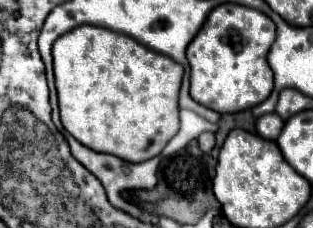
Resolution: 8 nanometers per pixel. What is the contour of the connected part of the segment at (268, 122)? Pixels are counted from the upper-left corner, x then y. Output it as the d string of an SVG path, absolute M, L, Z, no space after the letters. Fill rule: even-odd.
M268 113L268 115L262 115L258 121L256 121L256 129L258 129L258 135L264 137L264 139L276 139L280 135L284 127L284 121L278 119L276 113Z

